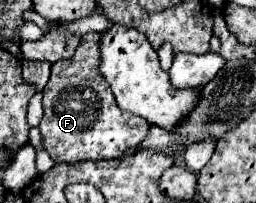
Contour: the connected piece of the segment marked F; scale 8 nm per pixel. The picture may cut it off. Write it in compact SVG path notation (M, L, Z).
M91 32L85 36L85 40L79 42L75 54L67 60L59 60L51 66L51 78L43 90L43 120L39 124L41 130L41 146L47 150L47 154L55 162L81 162L81 160L109 160L119 158L127 148L137 146L149 130L149 124L131 112L123 112L105 80L97 72L99 64L99 52L97 52L97 32Z

